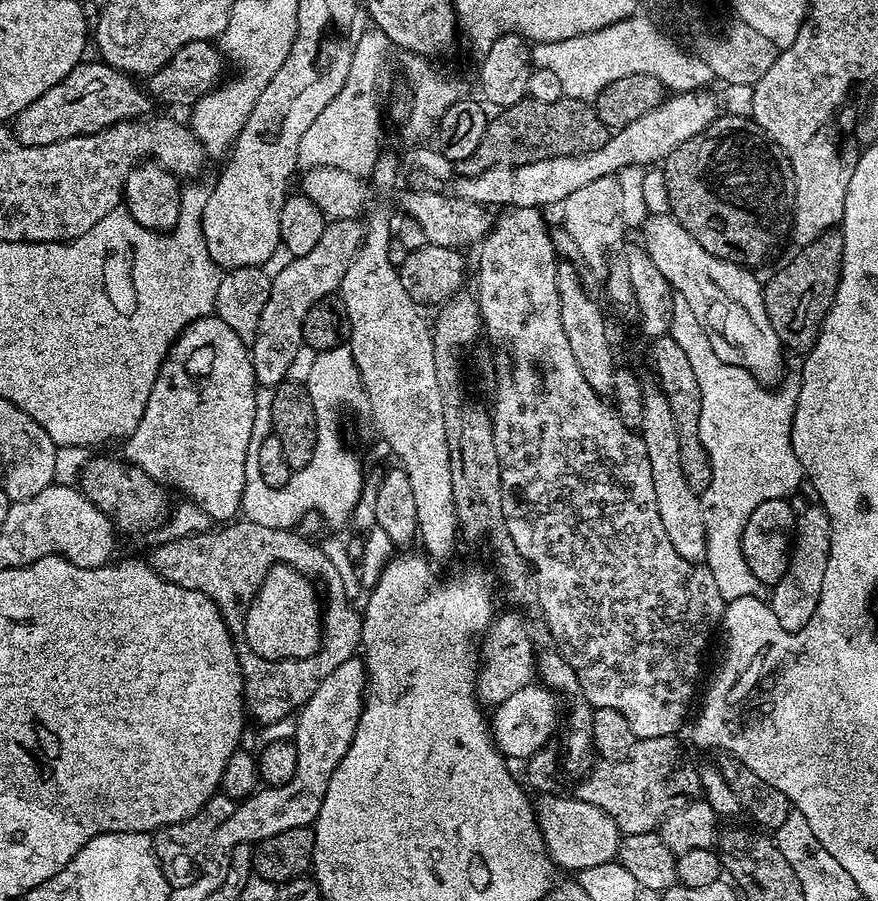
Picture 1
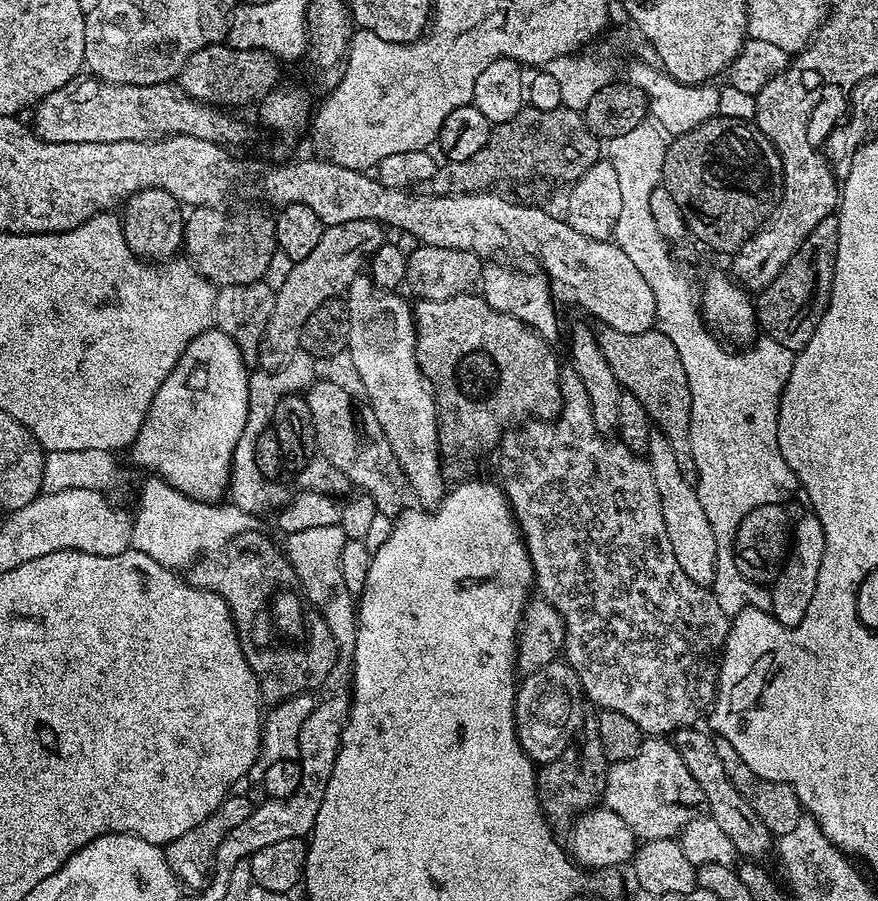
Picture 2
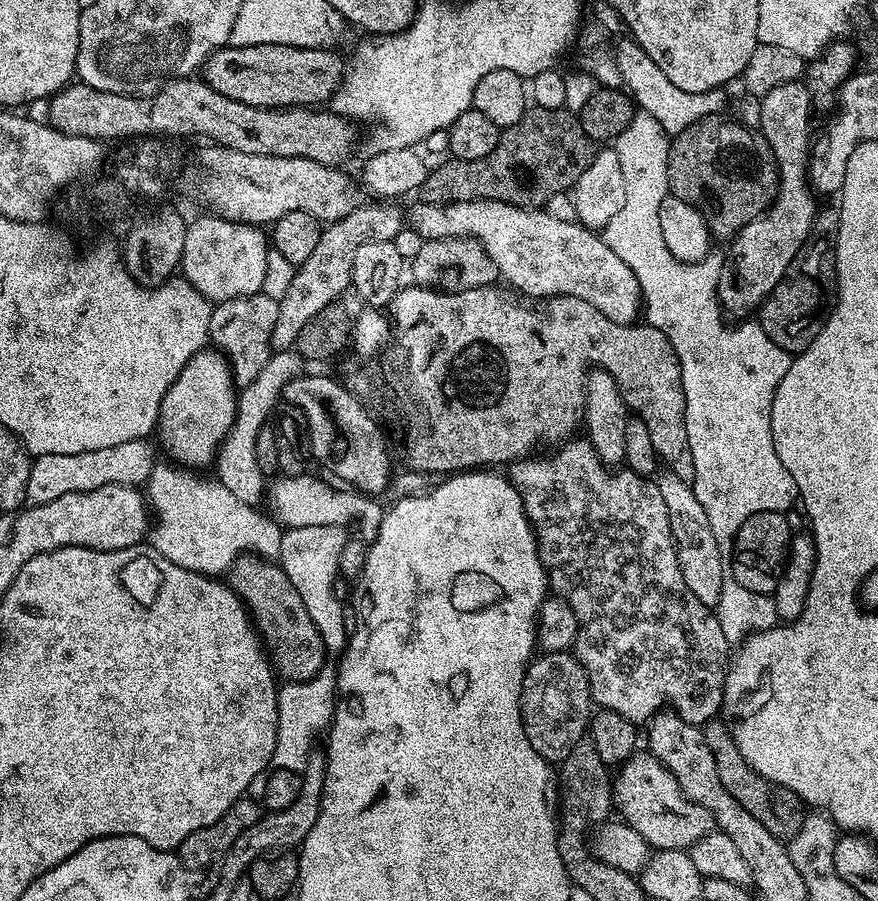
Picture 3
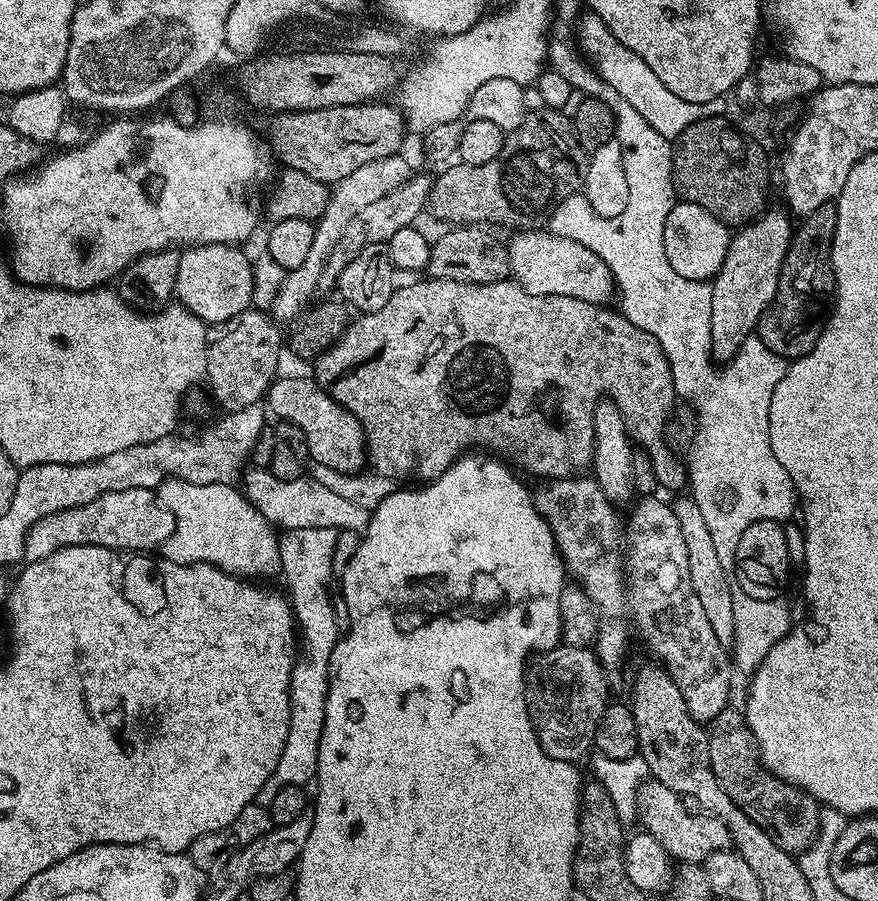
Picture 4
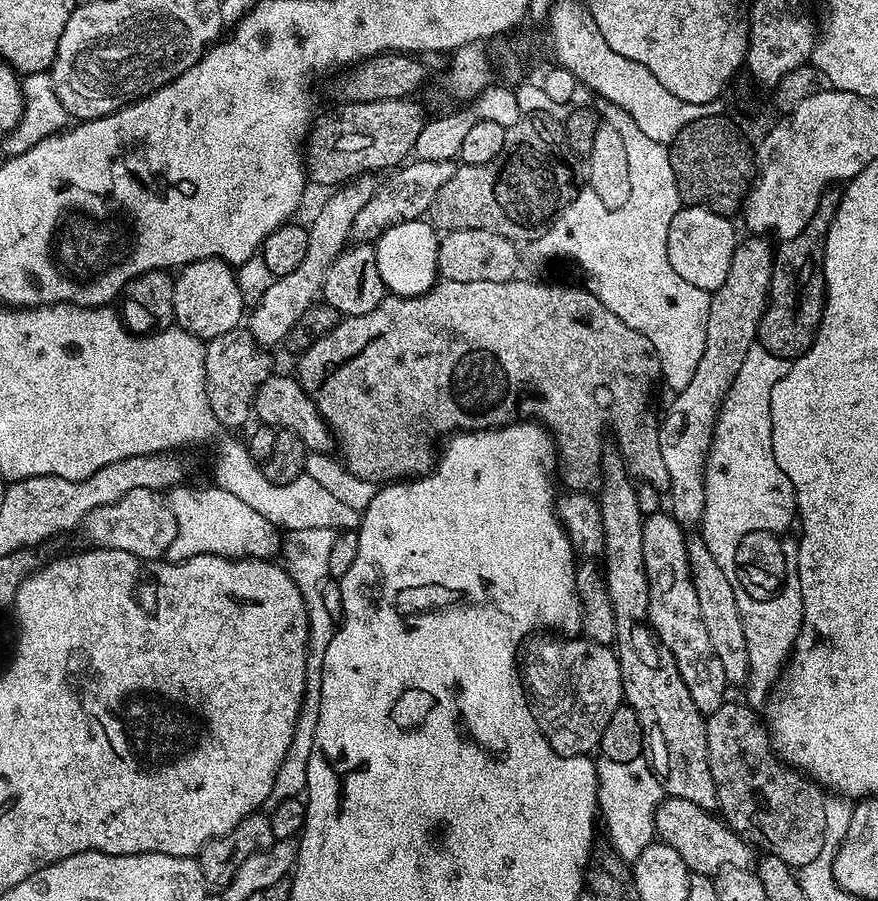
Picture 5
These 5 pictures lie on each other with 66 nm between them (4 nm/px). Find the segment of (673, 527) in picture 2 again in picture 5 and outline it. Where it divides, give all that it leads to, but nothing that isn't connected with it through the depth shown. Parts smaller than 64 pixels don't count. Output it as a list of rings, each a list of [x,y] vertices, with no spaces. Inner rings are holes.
[[[702,538],[688,540],[688,567],[692,572],[694,590],[698,594],[698,610],[702,610],[702,622],[706,622],[706,634],[710,638],[710,646],[722,662],[722,670],[726,672],[729,685],[743,685],[748,679],[748,651],[746,650],[746,630],[742,630],[742,618],[738,610],[738,598],[734,598],[737,585],[714,562],[714,554],[706,550],[706,542]]]

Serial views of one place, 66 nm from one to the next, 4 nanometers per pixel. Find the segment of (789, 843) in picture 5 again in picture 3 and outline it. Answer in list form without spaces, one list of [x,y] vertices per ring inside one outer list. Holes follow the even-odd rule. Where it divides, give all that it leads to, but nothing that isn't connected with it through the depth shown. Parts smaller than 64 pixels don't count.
[[[717,718],[708,721],[702,728],[706,746],[710,746],[710,754],[714,754],[714,766],[718,766],[718,778],[722,778],[722,786],[726,786],[726,790],[730,790],[730,794],[734,794],[734,798],[738,798],[738,802],[742,802],[742,806],[746,806],[746,810],[750,810],[750,814],[754,814],[754,818],[758,818],[758,822],[762,822],[762,826],[770,830],[770,834],[777,836],[781,842],[791,840],[792,836],[798,834],[804,821],[804,801],[784,784],[770,782],[762,778],[762,774],[755,772],[746,758],[742,758],[732,737],[731,727],[723,722],[725,723],[723,719]]]

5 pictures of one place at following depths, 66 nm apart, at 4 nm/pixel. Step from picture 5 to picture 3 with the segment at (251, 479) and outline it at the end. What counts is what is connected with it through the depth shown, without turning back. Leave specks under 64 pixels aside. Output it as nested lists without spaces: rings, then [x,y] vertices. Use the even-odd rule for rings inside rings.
[[[312,474],[273,479],[266,488],[267,511],[272,519],[284,528],[297,528],[298,526],[338,526],[344,528],[348,526],[348,523],[357,519],[358,528],[365,539],[364,542],[372,543],[381,530],[381,522],[385,513],[383,506],[374,502],[373,497],[350,488],[346,488],[346,490],[335,488],[335,486],[340,486],[332,484],[327,484],[324,480],[315,480]]]

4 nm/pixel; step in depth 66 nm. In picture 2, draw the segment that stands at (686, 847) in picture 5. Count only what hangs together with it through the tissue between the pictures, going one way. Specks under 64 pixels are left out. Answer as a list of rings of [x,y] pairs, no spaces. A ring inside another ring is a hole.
[[[644,738],[634,758],[617,760],[609,767],[602,804],[630,826],[637,841],[670,840],[679,837],[680,831],[696,819],[704,795],[671,739]]]

